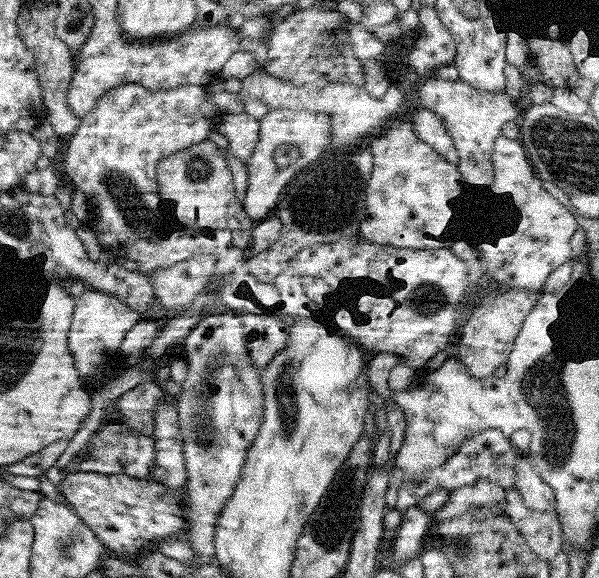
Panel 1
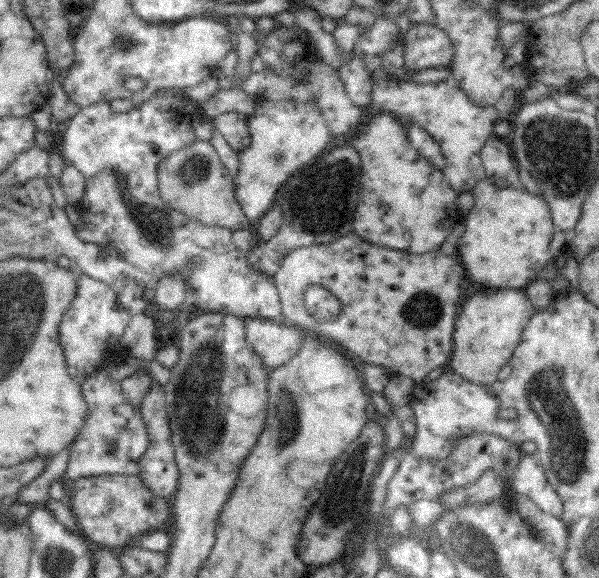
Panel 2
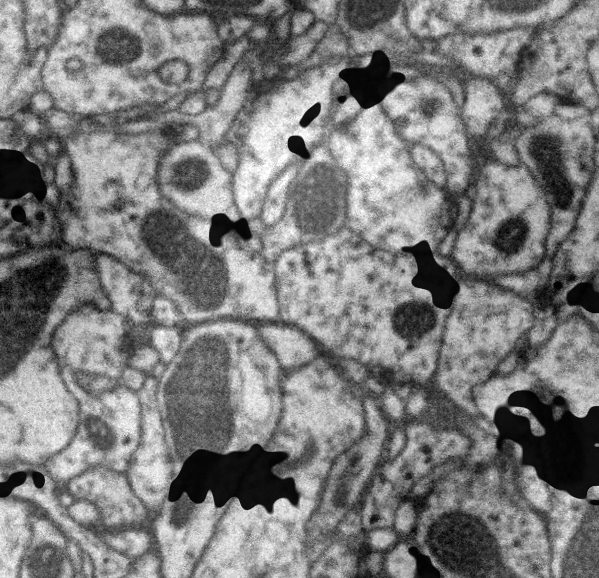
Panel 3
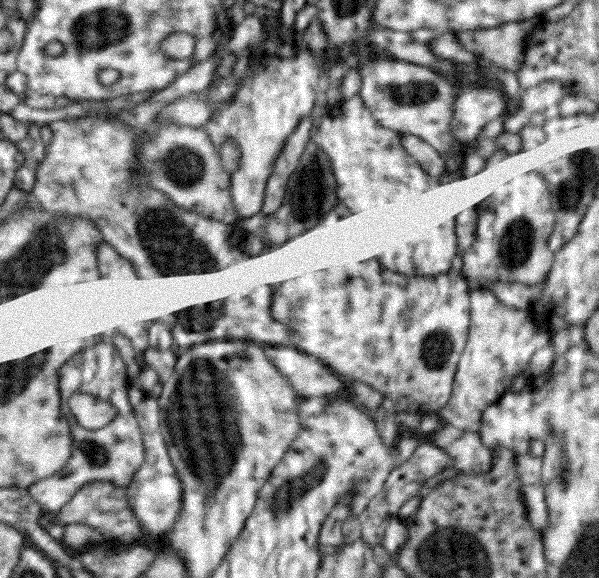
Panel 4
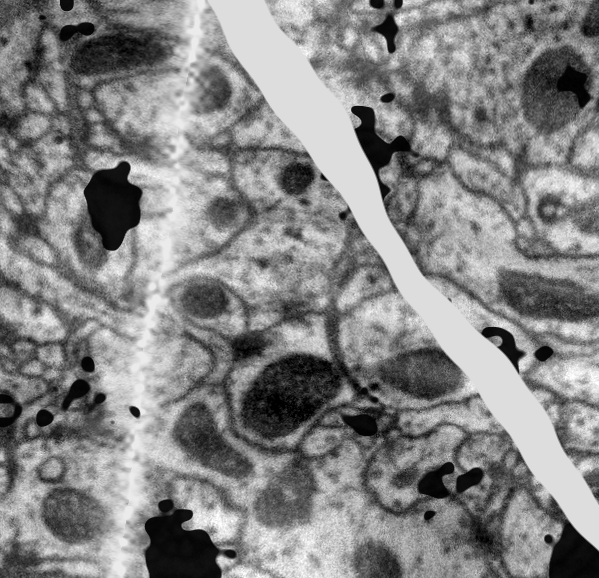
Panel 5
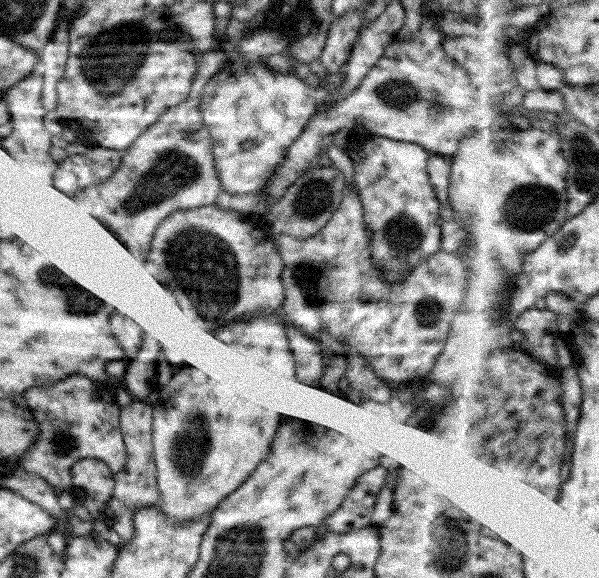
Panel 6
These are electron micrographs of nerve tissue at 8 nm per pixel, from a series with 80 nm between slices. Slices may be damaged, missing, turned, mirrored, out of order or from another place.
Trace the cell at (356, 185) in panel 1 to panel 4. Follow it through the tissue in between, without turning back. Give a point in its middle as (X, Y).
(311, 193)

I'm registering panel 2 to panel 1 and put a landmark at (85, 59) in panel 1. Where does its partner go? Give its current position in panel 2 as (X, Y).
(92, 43)

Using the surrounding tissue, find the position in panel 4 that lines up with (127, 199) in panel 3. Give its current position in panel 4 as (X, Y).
(119, 184)

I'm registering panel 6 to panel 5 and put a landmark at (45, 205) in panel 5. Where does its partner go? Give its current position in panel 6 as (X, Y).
(444, 62)

